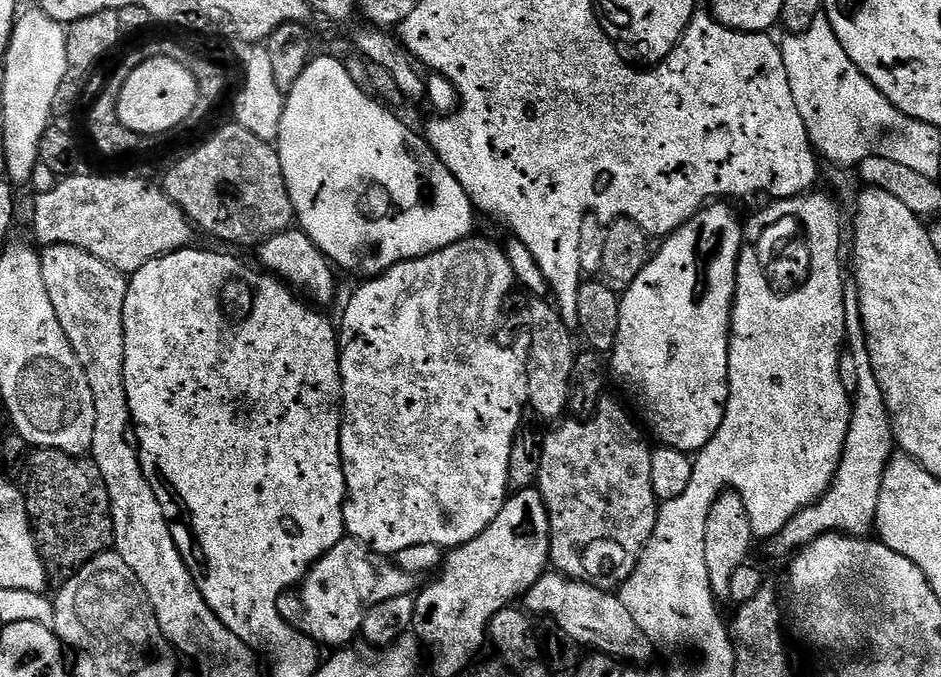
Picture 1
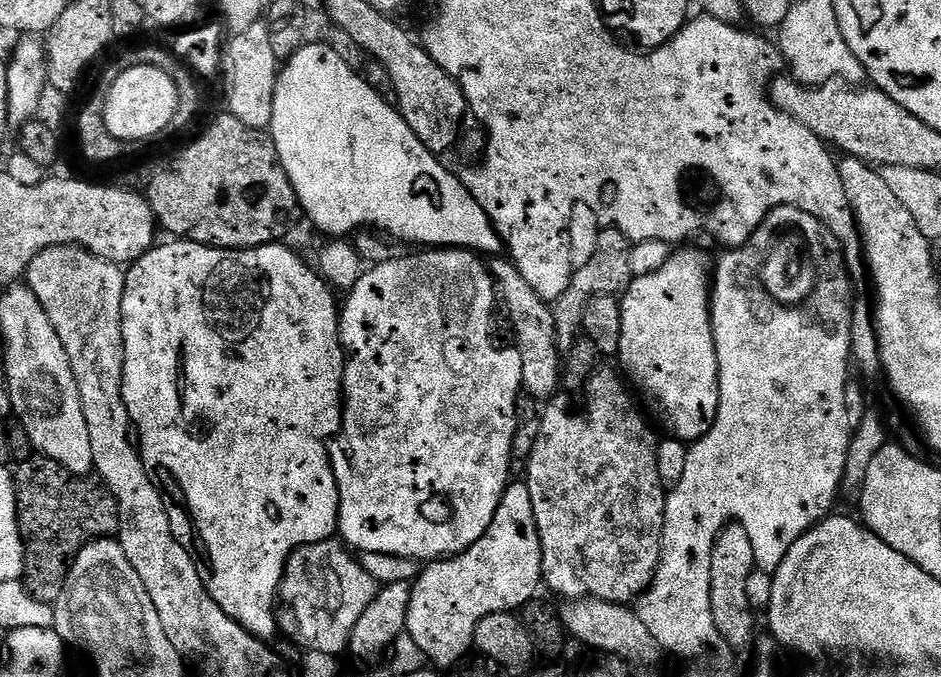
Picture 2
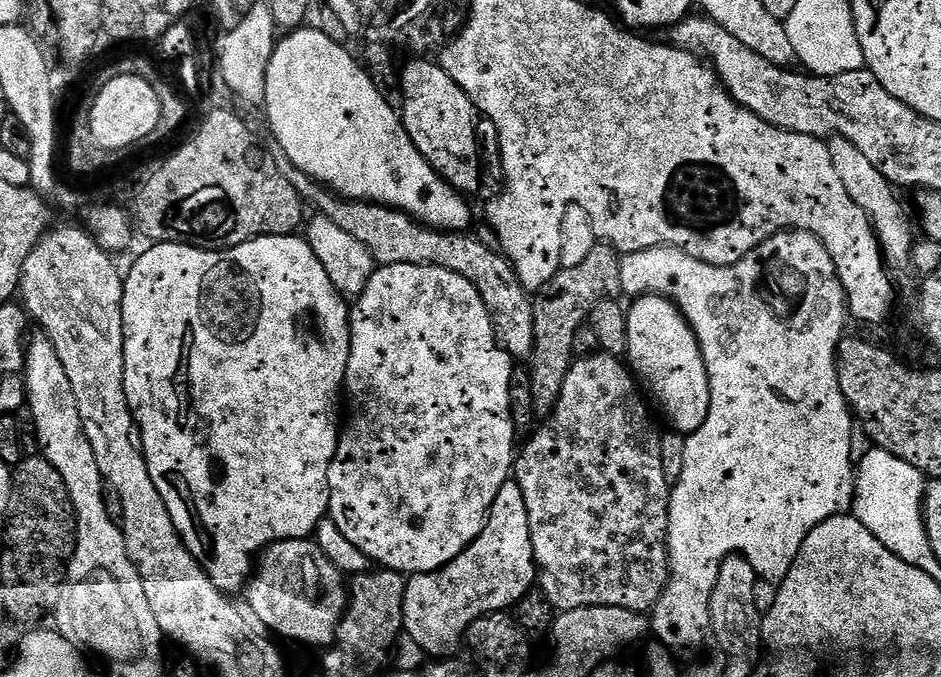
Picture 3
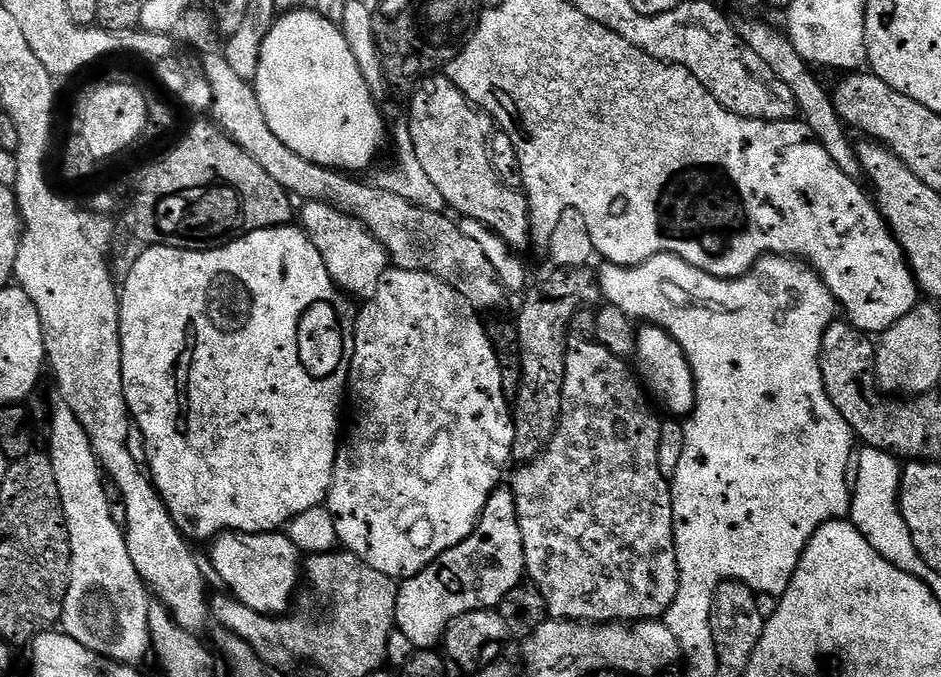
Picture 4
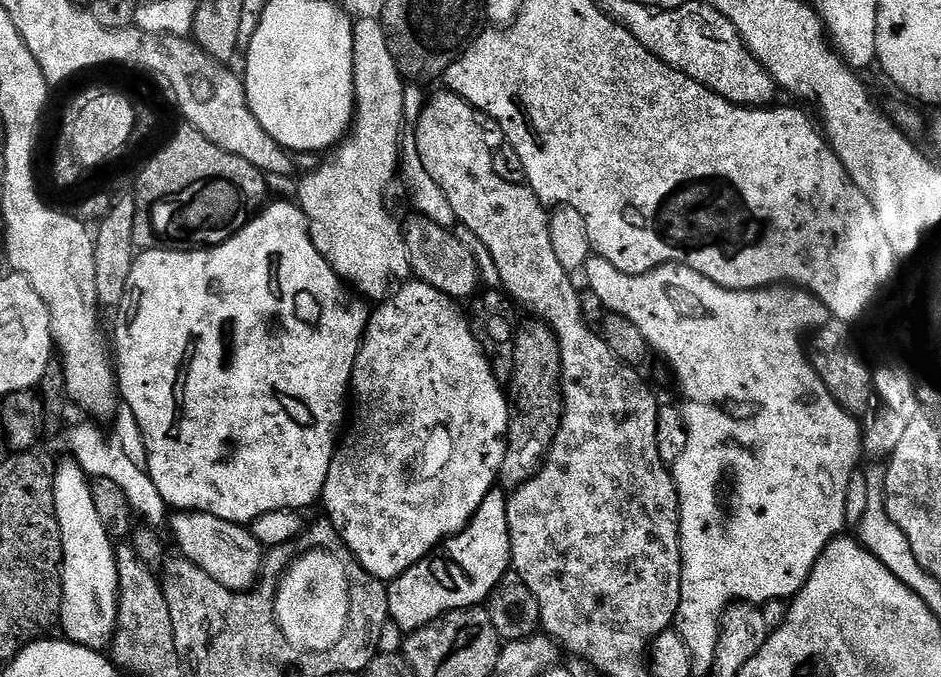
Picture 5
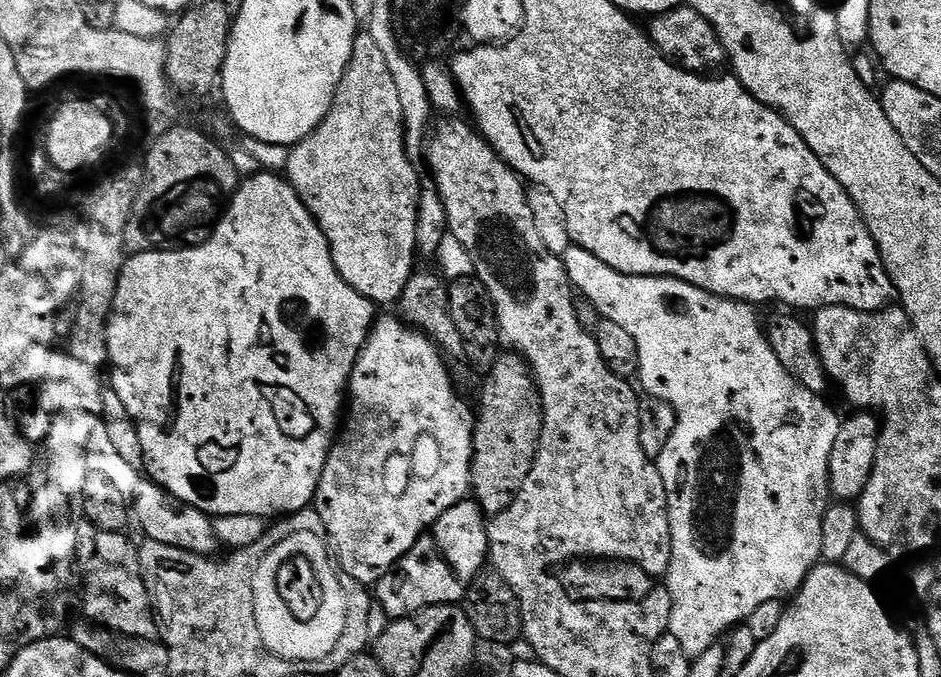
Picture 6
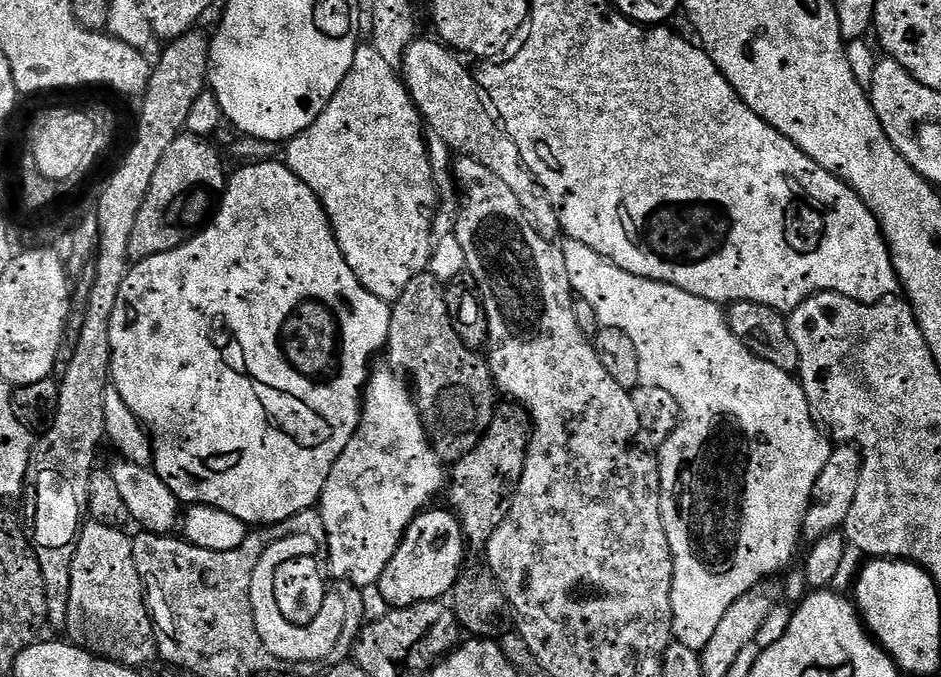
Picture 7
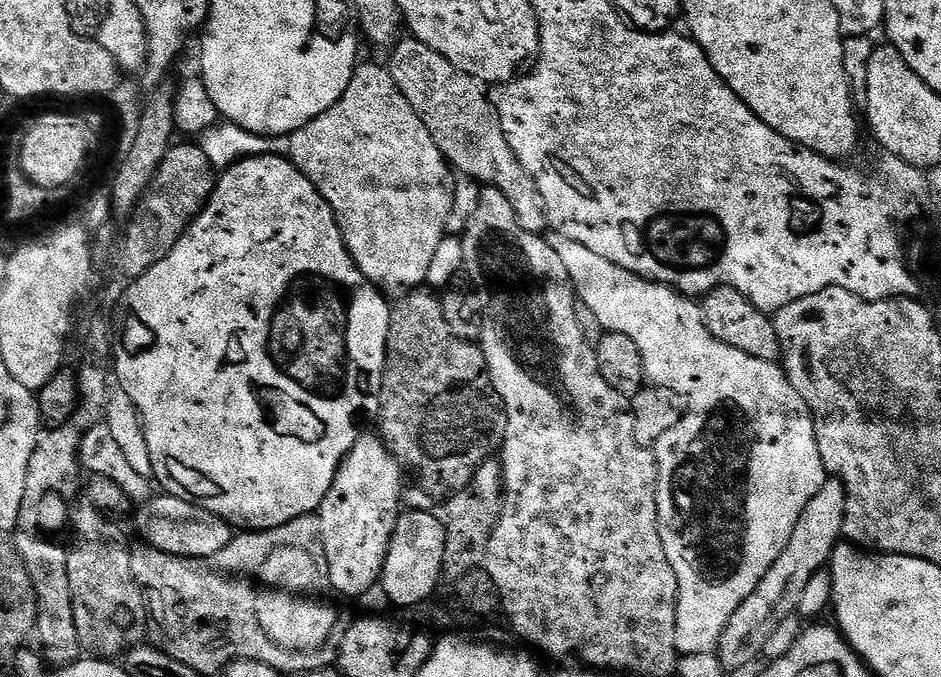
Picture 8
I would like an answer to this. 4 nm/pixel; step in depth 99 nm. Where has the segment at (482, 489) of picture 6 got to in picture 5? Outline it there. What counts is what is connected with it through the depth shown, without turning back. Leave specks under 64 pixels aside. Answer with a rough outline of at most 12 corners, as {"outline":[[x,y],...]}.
{"outline":[[543,322],[521,323],[506,392],[498,480],[536,475],[560,429],[560,349]]}

